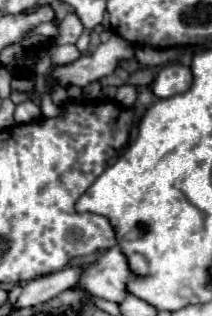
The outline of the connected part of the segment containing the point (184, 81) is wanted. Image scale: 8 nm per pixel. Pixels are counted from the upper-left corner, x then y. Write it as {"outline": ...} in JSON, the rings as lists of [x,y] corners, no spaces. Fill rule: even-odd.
{"outline":[[[168,64],[158,72],[152,90],[154,90],[154,94],[158,98],[170,98],[170,96],[186,92],[190,88],[190,84],[192,84],[190,66]]]}

